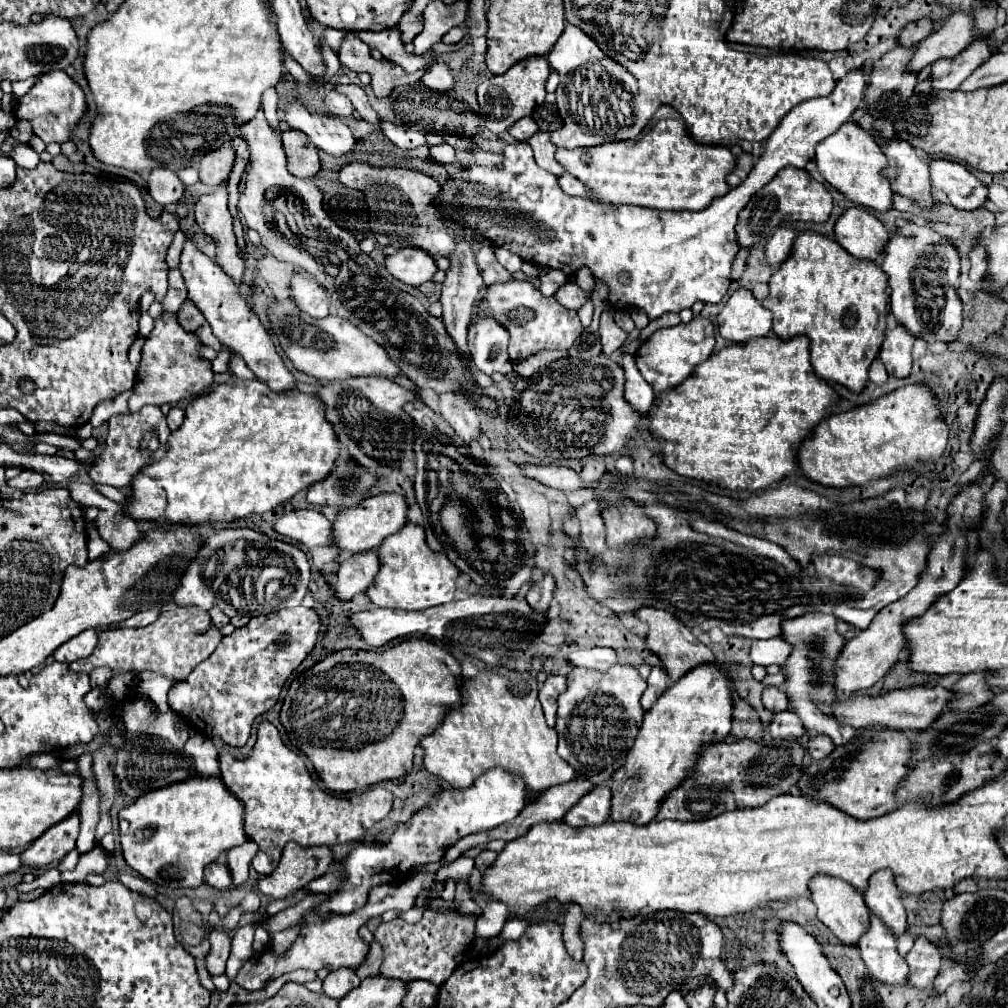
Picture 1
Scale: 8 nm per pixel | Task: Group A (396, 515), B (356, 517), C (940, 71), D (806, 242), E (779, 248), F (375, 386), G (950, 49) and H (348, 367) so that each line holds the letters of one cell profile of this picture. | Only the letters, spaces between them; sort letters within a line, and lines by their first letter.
A B
C
D
E
F
G
H

